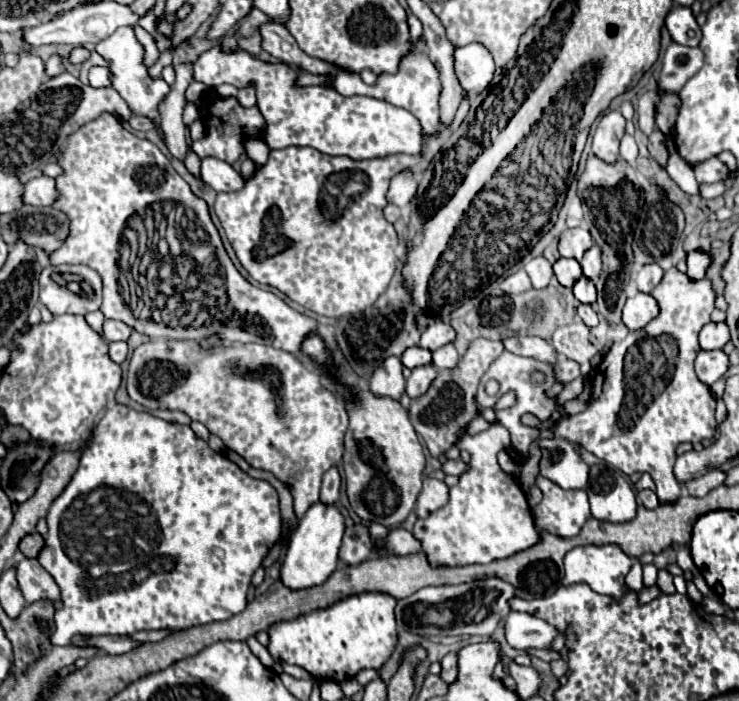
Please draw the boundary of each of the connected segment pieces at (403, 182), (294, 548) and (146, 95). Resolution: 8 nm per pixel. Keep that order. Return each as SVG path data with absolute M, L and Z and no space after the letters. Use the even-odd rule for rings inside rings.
M405 172L405 174L397 174L397 178L393 178L391 188L387 192L387 202L395 204L395 206L405 206L413 200L417 190L417 180L413 178L413 174Z
M315 502L305 516L299 520L299 526L295 534L291 536L291 544L285 556L285 562L281 566L281 580L291 590L301 590L309 586L317 586L317 582L325 582L329 574L337 568L337 554L341 546L345 530L345 518L337 504L323 504Z
M125 26L121 30L115 30L115 34L111 34L109 38L101 40L95 50L107 58L111 64L109 64L109 70L115 74L115 78L111 80L113 82L113 88L123 96L123 100L129 104L133 116L145 116L149 120L153 120L155 128L161 132L161 116L159 116L159 104L161 100L169 94L169 84L163 80L163 78L149 78L147 74L147 68L143 66L143 46L137 42L135 38L135 32L131 26Z

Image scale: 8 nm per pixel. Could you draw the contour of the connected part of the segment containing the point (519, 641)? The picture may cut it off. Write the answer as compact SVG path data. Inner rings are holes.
M511 612L505 618L505 638L509 646L517 650L531 650L531 648L549 648L557 630L531 614Z

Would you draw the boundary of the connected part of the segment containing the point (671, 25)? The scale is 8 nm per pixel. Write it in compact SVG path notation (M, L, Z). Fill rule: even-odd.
M675 6L667 20L665 20L667 30L671 32L671 38L677 44L685 44L685 46L697 46L701 40L701 28L695 22L695 16L691 12L691 8L687 6Z

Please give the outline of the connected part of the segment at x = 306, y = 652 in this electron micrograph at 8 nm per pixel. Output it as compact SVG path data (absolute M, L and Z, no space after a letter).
M363 592L347 596L329 608L319 608L309 614L301 614L293 620L277 622L269 628L269 654L273 660L283 660L287 664L297 664L305 668L311 676L319 680L333 680L343 682L353 678L359 670L365 668L381 668L381 664L391 656L395 644L397 644L397 626L395 626L395 598L383 592Z

